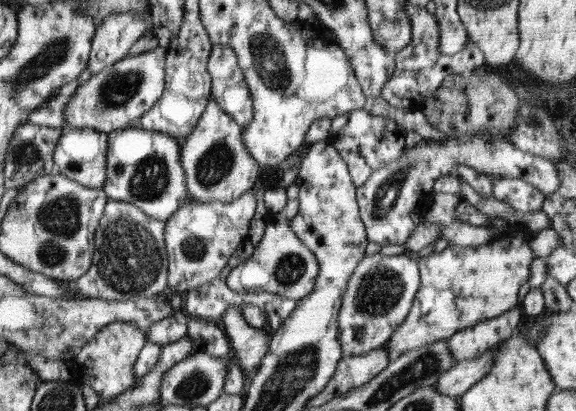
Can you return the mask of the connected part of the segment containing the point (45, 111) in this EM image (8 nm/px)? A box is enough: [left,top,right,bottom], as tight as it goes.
[28,80,77,128]

